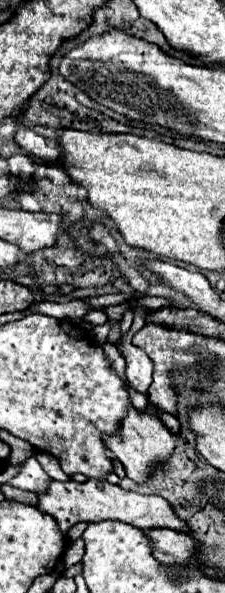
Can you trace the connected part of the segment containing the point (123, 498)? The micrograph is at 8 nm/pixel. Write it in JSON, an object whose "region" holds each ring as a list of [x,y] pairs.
{"region":[[[53,480],[49,490],[45,494],[39,494],[39,506],[41,512],[55,516],[59,532],[67,536],[67,530],[77,522],[101,522],[101,520],[119,520],[125,524],[131,524],[135,528],[147,530],[147,528],[171,528],[177,532],[189,532],[187,524],[177,518],[171,504],[165,498],[159,496],[145,496],[137,492],[127,492],[115,484],[109,484],[107,480],[87,480],[87,482],[57,482]]]}

